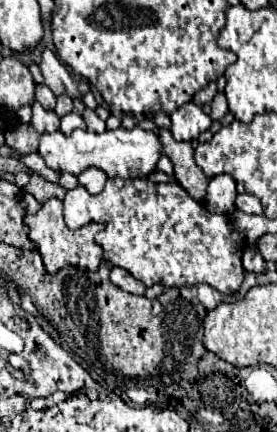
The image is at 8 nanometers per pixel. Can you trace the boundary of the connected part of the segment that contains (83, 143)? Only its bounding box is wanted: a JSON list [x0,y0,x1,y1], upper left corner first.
[39,126,163,178]

